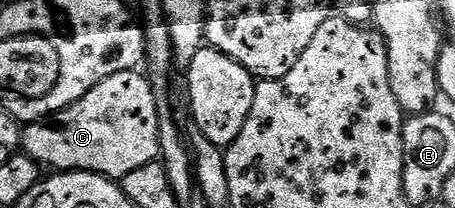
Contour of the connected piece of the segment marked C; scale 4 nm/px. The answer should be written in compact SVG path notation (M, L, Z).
M129 71L119 73L118 75L110 75L110 79L102 79L102 83L98 83L98 87L94 87L90 91L86 91L86 95L82 95L82 99L78 99L70 107L66 107L62 111L52 113L48 117L41 117L39 121L27 122L20 130L20 147L23 156L29 157L41 167L47 167L52 171L79 171L82 173L97 173L109 179L123 179L126 175L130 175L130 171L138 171L138 167L146 167L153 164L160 156L160 113L156 109L156 96L151 82L147 76L140 71Z

